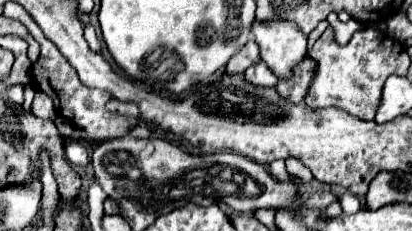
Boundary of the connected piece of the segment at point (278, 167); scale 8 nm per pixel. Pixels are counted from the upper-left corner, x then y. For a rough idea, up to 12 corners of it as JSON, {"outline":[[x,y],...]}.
{"outline":[[272,161],[270,173],[274,179],[298,183],[284,169],[284,161]]}

